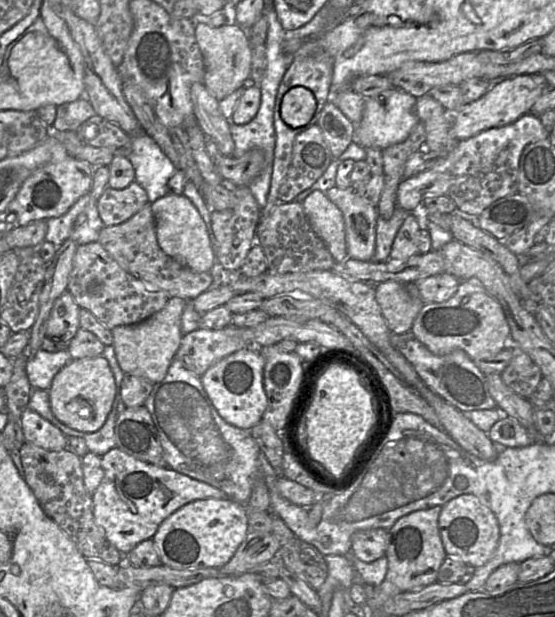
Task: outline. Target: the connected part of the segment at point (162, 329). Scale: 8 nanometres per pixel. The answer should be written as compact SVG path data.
M172 297L162 310L145 321L112 329L116 358L125 374L143 377L153 385L165 378L183 337L181 316L187 304L183 298Z

